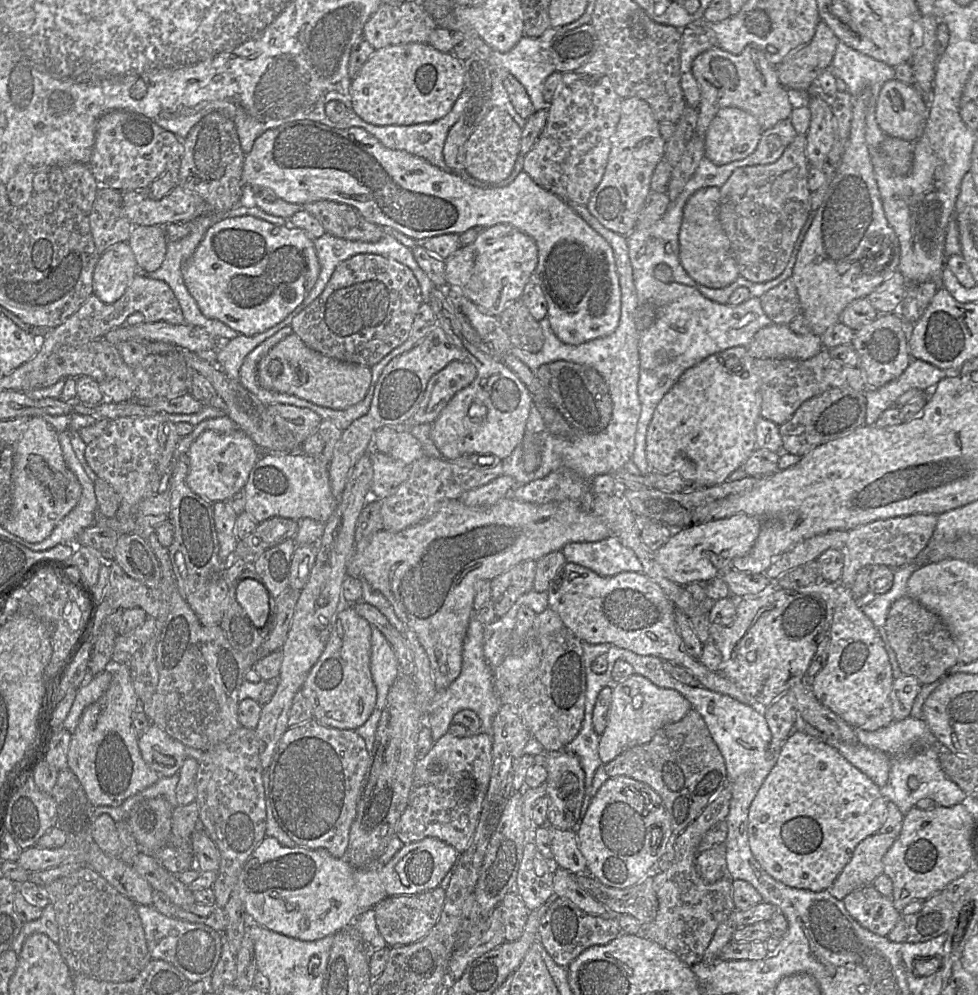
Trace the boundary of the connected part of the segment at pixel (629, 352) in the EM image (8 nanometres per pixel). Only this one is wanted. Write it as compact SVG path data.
M570 203L572 209L612 247L621 290L621 314L617 328L608 336L596 338L580 345L565 344L557 338L551 329L547 317L539 321L544 334L544 345L539 352L530 353L514 346L510 353L536 372L541 365L558 360L570 361L593 367L605 379L613 403L611 420L608 426L598 434L574 433L570 438L560 438L547 430L541 436L541 463L533 472L526 472L522 462L522 445L519 444L511 454L502 460L503 475L512 477L517 485L524 485L541 479L551 472L568 469L585 479L592 480L600 474L613 474L624 469L635 450L635 434L641 414L638 395L639 382L639 339L640 331L636 325L638 306L637 291L633 279L633 270L629 258L627 237L605 228L588 210L587 206Z

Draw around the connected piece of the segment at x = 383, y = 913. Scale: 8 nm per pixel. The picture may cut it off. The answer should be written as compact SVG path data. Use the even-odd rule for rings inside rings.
M437 887L413 895L387 897L375 905L376 924L390 948L409 945L426 936L437 923L445 901L445 890Z

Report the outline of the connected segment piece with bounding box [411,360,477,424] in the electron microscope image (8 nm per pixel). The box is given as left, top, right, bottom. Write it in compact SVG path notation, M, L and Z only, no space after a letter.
M455 360L447 364L429 379L411 421L415 424L432 424L452 397L472 383L476 375L476 367L468 360Z

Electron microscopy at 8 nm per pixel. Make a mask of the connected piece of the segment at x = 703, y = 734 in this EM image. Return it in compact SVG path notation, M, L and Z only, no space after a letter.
M693 708L680 721L667 724L659 729L649 743L628 748L603 766L609 778L630 777L647 784L660 795L670 816L673 839L700 816L705 807L721 793L727 784L724 758L703 717Z

